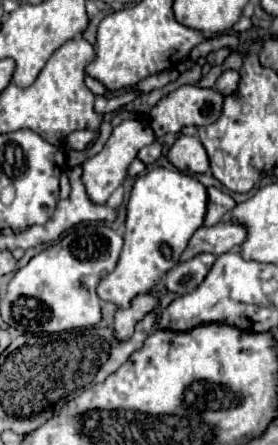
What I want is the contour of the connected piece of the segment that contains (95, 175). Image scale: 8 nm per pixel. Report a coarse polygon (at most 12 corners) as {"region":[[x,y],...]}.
{"region":[[146,116],[122,120],[82,164],[90,200],[104,204],[140,148],[156,142]]}

